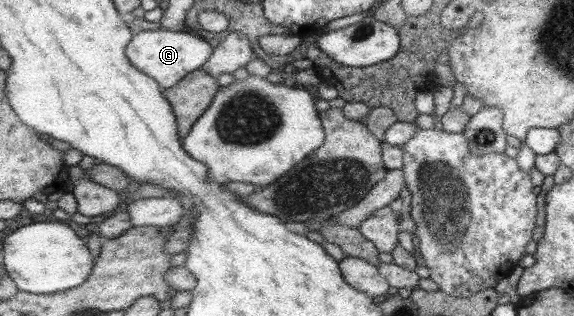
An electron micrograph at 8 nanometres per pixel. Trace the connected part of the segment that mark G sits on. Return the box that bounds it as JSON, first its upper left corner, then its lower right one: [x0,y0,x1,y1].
[127,26,215,89]

